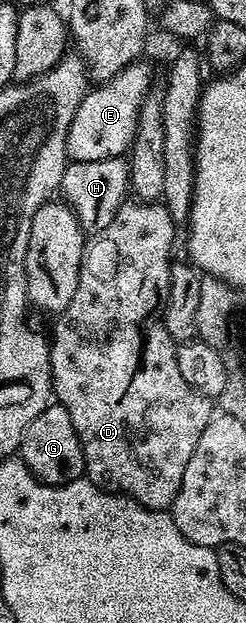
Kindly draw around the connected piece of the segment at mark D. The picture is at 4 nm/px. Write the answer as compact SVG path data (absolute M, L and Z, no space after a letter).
M138 200L124 201L119 207L117 216L113 216L113 224L109 228L101 228L101 232L90 235L86 239L83 248L83 259L79 265L79 279L77 280L77 292L73 292L73 300L64 308L63 313L58 315L55 326L55 338L51 342L51 384L54 397L58 405L69 412L69 418L73 420L73 428L83 445L83 465L86 477L90 478L97 486L110 490L117 494L126 494L134 498L145 508L150 510L167 510L175 505L175 497L181 488L181 480L185 480L185 466L193 457L197 448L197 440L201 440L201 432L211 422L213 417L212 399L204 394L196 394L177 368L177 356L175 348L177 343L169 336L169 328L165 328L163 308L167 304L167 293L171 283L171 245L175 242L175 229L177 224L172 220L170 213L162 201L140 202Z

